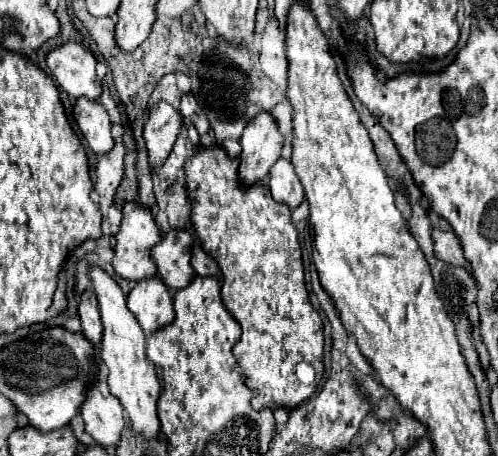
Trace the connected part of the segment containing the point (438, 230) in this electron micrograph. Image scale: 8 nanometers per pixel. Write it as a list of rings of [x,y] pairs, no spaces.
[[[440,218],[440,222],[434,226],[432,238],[434,238],[434,252],[438,254],[438,258],[450,262],[452,266],[466,266],[460,240],[456,238],[452,226],[444,218]]]

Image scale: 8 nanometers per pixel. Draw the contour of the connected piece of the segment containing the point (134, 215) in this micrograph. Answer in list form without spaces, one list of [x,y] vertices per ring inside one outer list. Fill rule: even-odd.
[[[126,202],[122,208],[122,224],[114,238],[116,238],[116,246],[114,246],[112,266],[118,276],[138,282],[138,280],[144,280],[144,278],[156,274],[156,266],[150,258],[150,250],[158,242],[160,230],[146,206],[142,206],[140,202]]]

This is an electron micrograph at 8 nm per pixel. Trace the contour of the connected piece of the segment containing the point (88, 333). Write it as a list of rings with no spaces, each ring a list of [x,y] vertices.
[[[86,288],[80,294],[78,314],[80,314],[80,320],[82,320],[82,332],[84,332],[84,336],[94,346],[100,346],[100,340],[102,340],[102,320],[100,320],[100,312],[98,312],[96,294],[94,294],[92,288]]]

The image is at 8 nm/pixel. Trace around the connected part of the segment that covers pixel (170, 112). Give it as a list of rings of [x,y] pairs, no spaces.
[[[158,102],[150,108],[150,118],[144,124],[144,140],[152,168],[158,168],[166,162],[176,142],[180,126],[182,116],[170,104]]]

